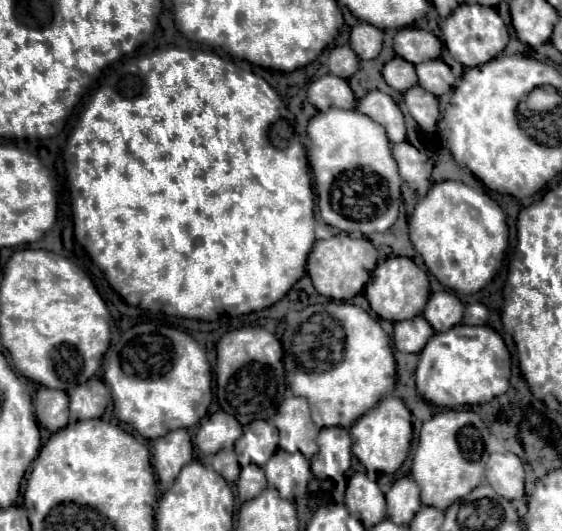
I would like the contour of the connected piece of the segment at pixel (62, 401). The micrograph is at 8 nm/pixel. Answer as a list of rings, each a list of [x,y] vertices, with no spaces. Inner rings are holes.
[[[39,387],[35,395],[35,417],[39,425],[51,433],[59,431],[69,421],[69,397],[65,391]]]

